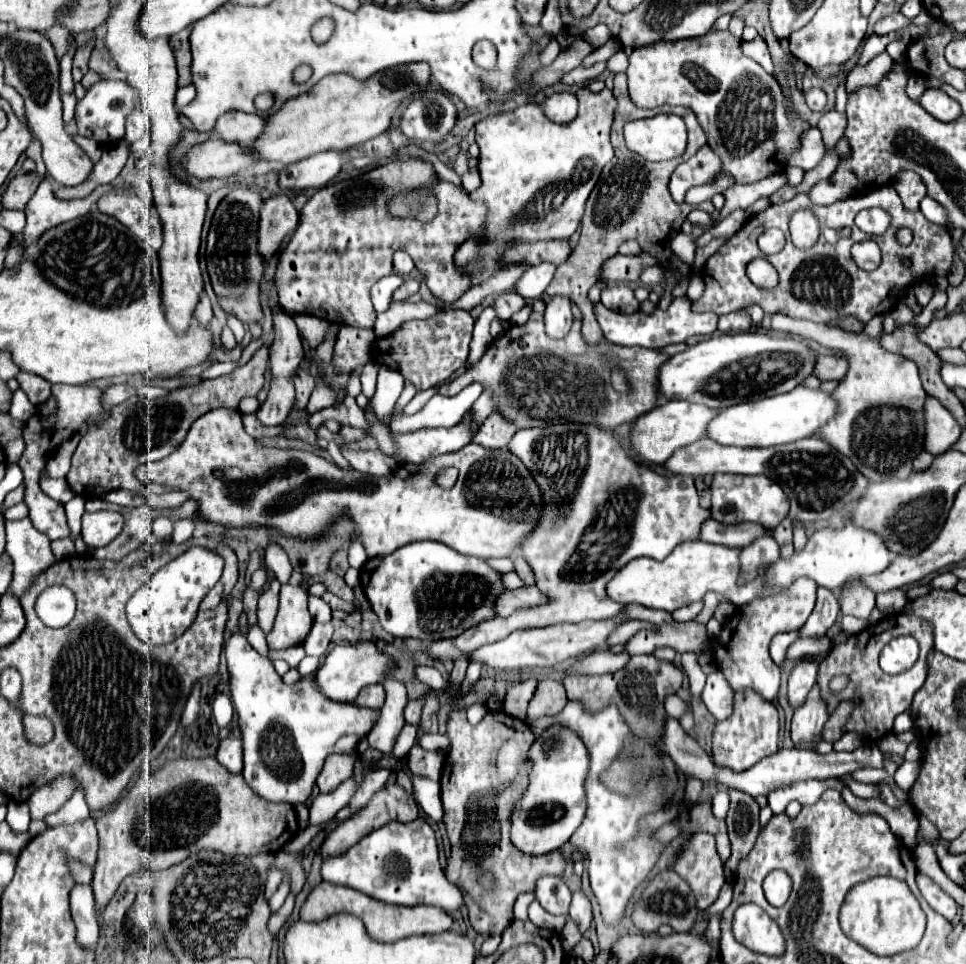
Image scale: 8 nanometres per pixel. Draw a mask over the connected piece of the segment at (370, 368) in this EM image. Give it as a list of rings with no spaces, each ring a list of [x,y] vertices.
[[[371,359],[369,364],[365,364],[365,366],[363,366],[363,370],[361,370],[361,384],[363,384],[363,394],[365,394],[365,396],[367,396],[369,399],[372,398],[375,393],[379,368],[380,365]]]

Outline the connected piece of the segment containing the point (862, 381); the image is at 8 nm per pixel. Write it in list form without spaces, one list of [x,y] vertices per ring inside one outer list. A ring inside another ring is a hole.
[[[773,314],[771,328],[791,336],[801,336],[815,340],[819,344],[829,344],[831,350],[839,350],[849,360],[847,374],[839,380],[831,396],[837,402],[835,416],[821,426],[815,436],[829,442],[835,450],[849,456],[849,460],[865,474],[867,480],[879,482],[889,476],[907,478],[913,468],[913,458],[923,452],[923,402],[927,392],[921,386],[917,366],[899,354],[887,352],[881,346],[881,326],[883,314],[867,322],[865,330],[859,334],[845,332],[841,328],[813,324],[809,320],[793,320],[789,316]]]

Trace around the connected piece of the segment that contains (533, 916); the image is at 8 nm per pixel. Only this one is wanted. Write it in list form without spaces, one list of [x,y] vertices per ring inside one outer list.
[[[533,900],[531,906],[529,906],[529,920],[531,920],[535,926],[539,926],[539,928],[561,932],[563,926],[565,926],[567,916],[553,916],[553,914],[549,914],[537,900]]]

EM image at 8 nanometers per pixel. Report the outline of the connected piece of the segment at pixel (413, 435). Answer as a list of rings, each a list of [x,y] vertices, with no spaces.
[[[465,416],[461,424],[453,428],[421,428],[417,432],[395,434],[389,432],[395,446],[397,446],[397,460],[421,464],[425,458],[441,456],[447,452],[461,450],[461,446],[471,442],[471,420]]]

